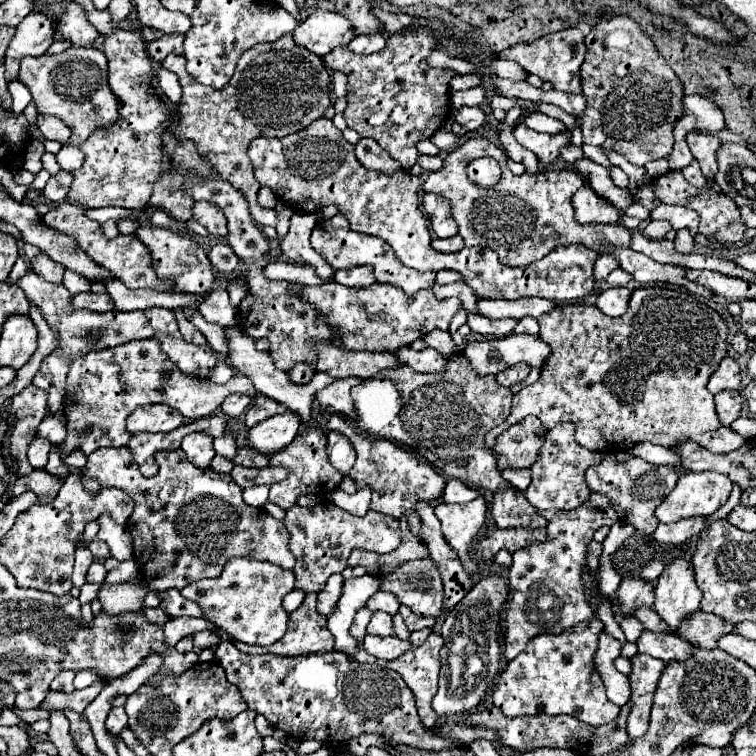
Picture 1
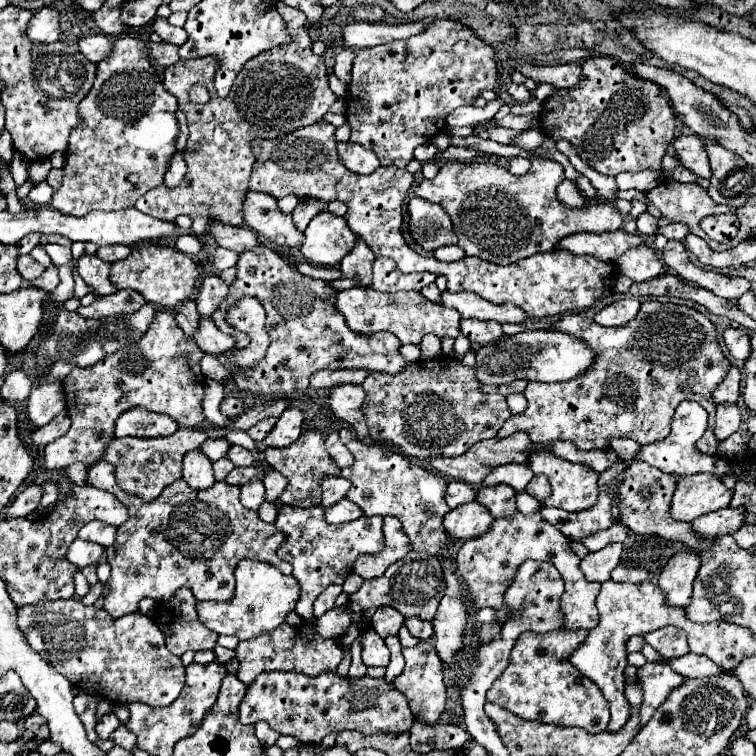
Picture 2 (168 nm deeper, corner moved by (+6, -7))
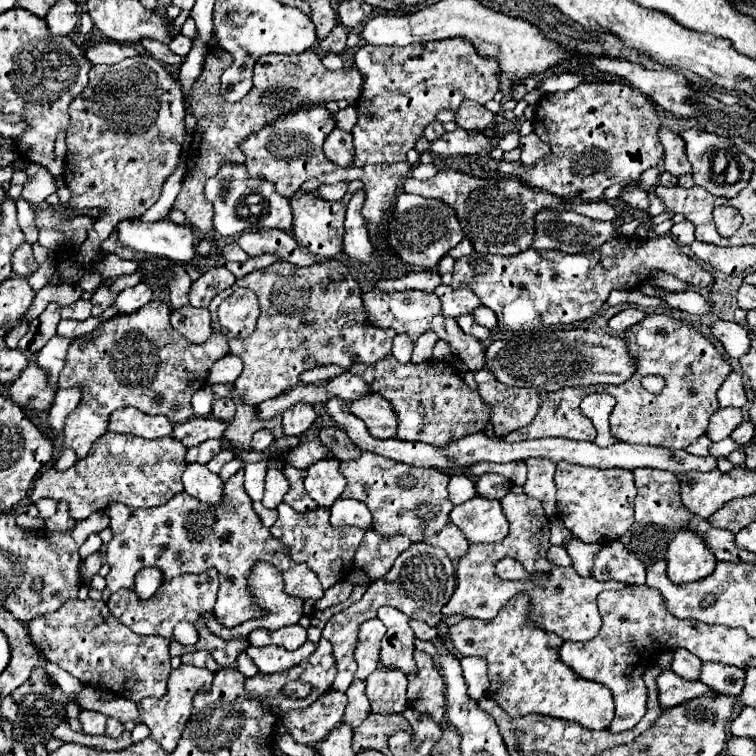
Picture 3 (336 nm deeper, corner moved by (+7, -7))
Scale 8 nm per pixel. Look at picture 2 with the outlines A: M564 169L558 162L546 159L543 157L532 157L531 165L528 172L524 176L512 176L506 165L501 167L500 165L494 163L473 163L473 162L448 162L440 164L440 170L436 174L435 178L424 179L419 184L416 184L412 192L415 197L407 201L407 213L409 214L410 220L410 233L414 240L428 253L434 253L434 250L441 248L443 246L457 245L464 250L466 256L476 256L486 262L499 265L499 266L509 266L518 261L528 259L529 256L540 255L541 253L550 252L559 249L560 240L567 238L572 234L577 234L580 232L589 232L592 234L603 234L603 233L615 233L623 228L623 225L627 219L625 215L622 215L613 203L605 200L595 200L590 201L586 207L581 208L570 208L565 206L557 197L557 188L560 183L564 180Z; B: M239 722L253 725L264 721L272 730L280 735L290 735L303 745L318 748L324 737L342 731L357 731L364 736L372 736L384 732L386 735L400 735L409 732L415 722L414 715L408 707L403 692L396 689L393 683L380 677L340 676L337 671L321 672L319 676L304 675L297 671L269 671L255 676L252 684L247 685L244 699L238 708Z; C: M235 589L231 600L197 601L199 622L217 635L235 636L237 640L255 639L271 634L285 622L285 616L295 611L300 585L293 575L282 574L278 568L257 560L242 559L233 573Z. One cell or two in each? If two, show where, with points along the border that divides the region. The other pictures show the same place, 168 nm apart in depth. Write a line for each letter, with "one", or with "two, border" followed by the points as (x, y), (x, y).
A: two, border (415, 197), (419, 196), (435, 202), (445, 212), (450, 218), (457, 244)
B: one
C: one

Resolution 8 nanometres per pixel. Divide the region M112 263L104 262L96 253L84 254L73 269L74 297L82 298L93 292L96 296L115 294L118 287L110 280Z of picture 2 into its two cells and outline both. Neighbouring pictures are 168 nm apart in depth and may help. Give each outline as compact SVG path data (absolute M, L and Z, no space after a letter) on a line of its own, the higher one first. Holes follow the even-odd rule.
M96 253L94 255L84 254L78 259L75 268L81 279L92 286L94 295L103 296L117 292L118 287L110 280L112 263L104 262Z
M74 267L73 269L73 280L75 282L75 287L74 287L74 297L76 298L82 298L86 294L90 294L93 292L92 286L89 286L84 282L83 279L81 279L80 274L78 274L77 269Z

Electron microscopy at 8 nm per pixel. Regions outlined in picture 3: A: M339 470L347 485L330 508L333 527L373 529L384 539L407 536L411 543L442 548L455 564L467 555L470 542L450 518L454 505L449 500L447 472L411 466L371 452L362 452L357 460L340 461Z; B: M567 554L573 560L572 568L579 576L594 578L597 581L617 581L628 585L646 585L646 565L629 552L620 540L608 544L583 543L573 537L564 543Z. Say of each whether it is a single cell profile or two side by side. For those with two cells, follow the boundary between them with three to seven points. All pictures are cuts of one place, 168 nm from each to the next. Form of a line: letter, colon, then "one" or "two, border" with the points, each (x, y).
A: two, border (339, 497), (361, 501), (370, 513), (372, 528)
B: two, border (602, 544), (594, 556), (590, 567), (590, 576)

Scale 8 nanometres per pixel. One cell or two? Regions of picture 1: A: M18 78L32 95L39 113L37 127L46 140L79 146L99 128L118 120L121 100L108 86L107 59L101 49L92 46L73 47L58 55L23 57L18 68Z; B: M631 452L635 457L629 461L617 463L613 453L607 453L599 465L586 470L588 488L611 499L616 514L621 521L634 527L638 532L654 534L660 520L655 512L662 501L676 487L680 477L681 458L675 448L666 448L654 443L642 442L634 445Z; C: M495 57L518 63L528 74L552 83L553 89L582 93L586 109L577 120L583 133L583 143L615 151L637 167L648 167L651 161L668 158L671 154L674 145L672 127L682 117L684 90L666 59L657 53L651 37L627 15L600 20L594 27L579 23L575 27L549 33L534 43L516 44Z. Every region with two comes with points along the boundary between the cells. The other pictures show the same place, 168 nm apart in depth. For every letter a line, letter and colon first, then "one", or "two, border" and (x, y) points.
A: two, border (39, 115), (49, 114), (59, 118), (70, 130), (67, 143)
B: two, border (635, 457), (641, 457), (651, 463), (669, 464), (679, 470)
C: two, border (592, 27), (583, 38), (586, 52), (579, 69), (581, 92)

